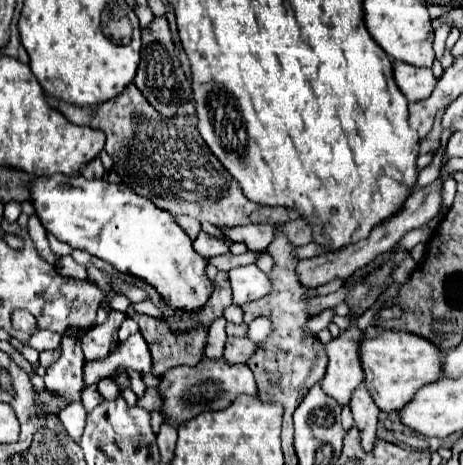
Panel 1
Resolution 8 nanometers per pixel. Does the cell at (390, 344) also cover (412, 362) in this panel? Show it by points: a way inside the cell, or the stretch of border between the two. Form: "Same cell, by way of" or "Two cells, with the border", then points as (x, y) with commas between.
Same cell, by way of (405, 365)

